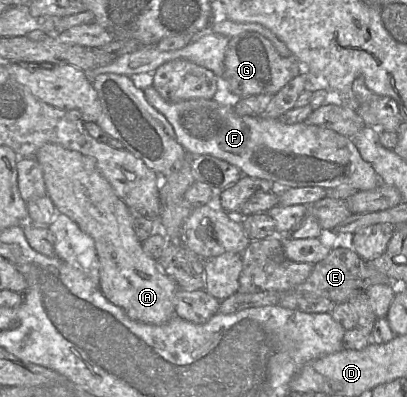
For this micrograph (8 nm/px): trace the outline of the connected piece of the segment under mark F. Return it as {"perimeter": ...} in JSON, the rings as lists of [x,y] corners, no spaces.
{"perimeter":[[[154,86],[143,89],[149,104],[161,113],[171,124],[178,143],[191,156],[212,155],[236,166],[242,176],[250,176],[273,182],[276,188],[323,187],[325,189],[339,186],[351,186],[357,192],[377,188],[380,177],[372,165],[364,161],[351,140],[331,129],[310,125],[305,122],[287,124],[282,118],[271,119],[261,116],[240,116],[233,106],[224,106],[214,99],[190,99],[176,103],[164,100]]]}

